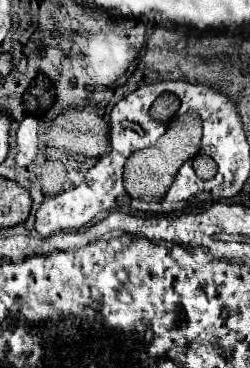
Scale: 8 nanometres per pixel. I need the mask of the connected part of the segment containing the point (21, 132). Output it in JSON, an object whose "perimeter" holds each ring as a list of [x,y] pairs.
{"perimeter":[[[26,117],[16,129],[16,167],[26,167],[38,153],[38,119]]]}

